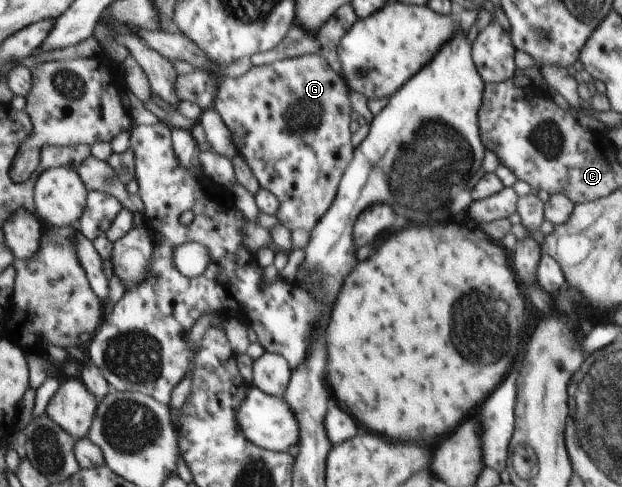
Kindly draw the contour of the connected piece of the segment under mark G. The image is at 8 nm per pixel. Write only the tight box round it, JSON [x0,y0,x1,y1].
[213,54,355,232]

